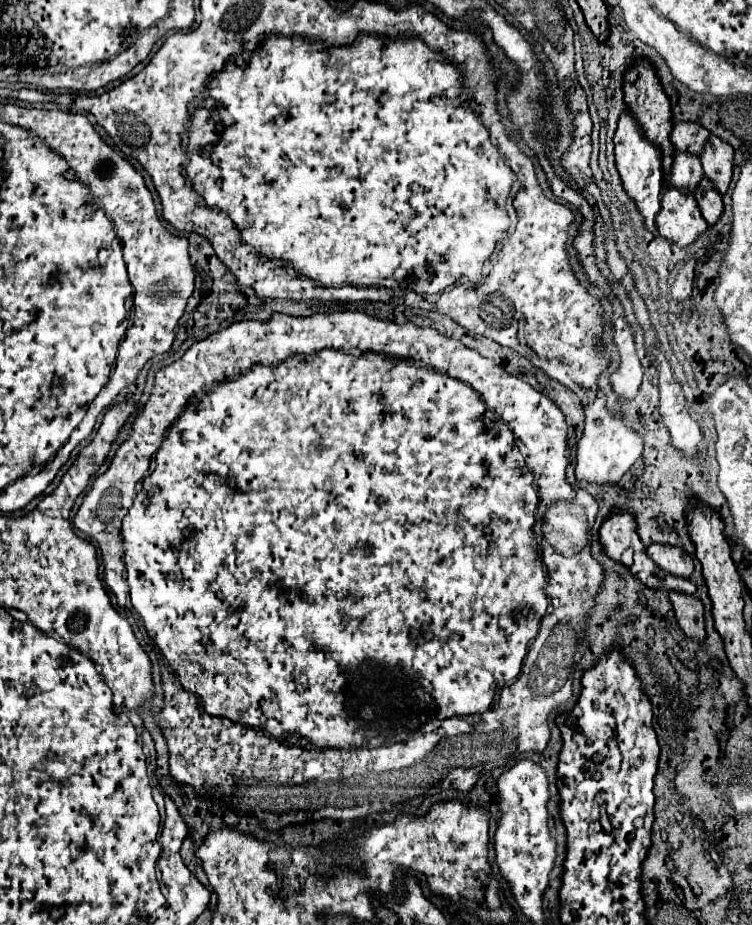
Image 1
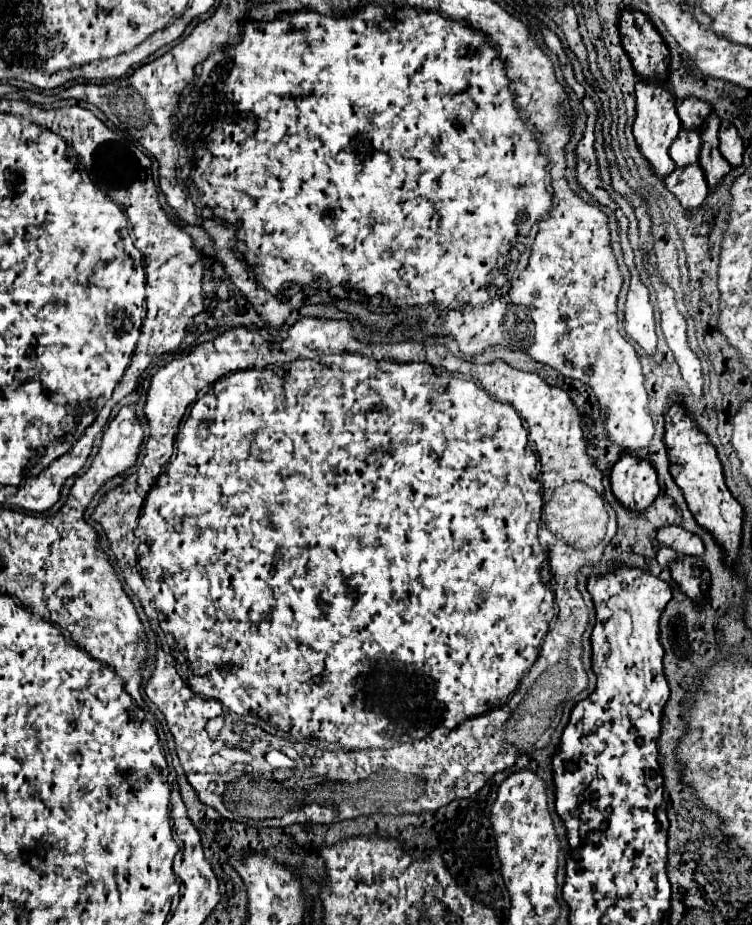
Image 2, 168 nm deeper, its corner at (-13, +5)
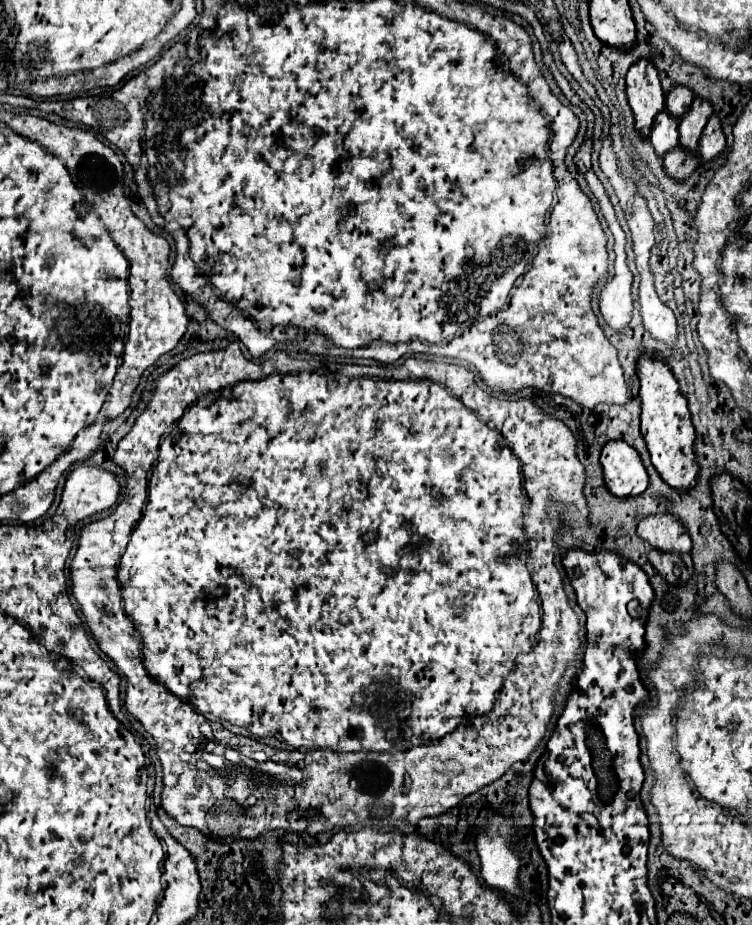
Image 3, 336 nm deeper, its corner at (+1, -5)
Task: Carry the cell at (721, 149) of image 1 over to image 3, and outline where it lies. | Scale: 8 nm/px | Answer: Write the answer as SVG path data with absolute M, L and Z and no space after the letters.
M716 114L710 116L706 128L702 130L702 136L698 140L698 152L702 156L702 160L712 160L716 158L722 150L724 150L724 132L722 132L722 124L718 120Z

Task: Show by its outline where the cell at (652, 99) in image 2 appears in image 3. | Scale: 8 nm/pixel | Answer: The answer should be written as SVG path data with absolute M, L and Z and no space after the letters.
M640 58L630 66L626 74L626 92L636 116L636 128L648 136L656 114L664 110L664 90L650 60Z

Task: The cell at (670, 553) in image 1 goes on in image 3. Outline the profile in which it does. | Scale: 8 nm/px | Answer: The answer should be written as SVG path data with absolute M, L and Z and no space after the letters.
M652 514L638 522L638 536L646 540L652 548L660 548L664 552L686 554L692 548L692 540L688 530L676 516L672 514Z

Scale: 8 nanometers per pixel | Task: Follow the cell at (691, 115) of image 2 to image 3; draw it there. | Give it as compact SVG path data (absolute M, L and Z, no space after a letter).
M676 86L676 88L670 88L670 92L666 94L666 110L672 114L672 116L684 116L690 108L694 100L694 92L690 88L684 88L684 86Z

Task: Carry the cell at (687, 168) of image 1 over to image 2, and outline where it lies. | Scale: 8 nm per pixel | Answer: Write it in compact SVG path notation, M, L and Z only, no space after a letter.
M680 130L678 138L670 146L670 158L676 166L698 164L698 154L702 150L702 138L696 130Z

